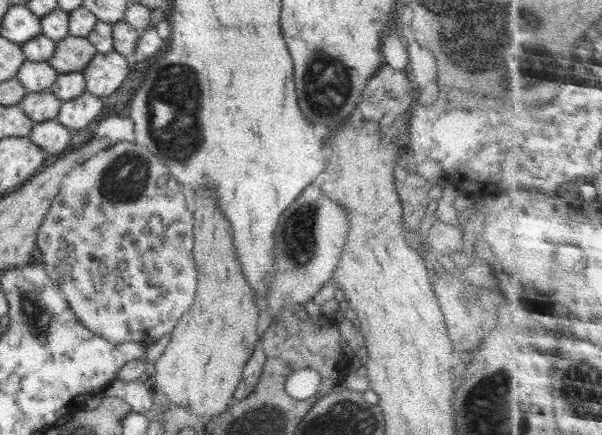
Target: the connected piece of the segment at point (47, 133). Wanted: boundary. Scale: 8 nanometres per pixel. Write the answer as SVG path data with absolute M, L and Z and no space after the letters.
M54 120L34 124L27 137L47 155L57 157L66 152L73 137L72 133L73 130Z

